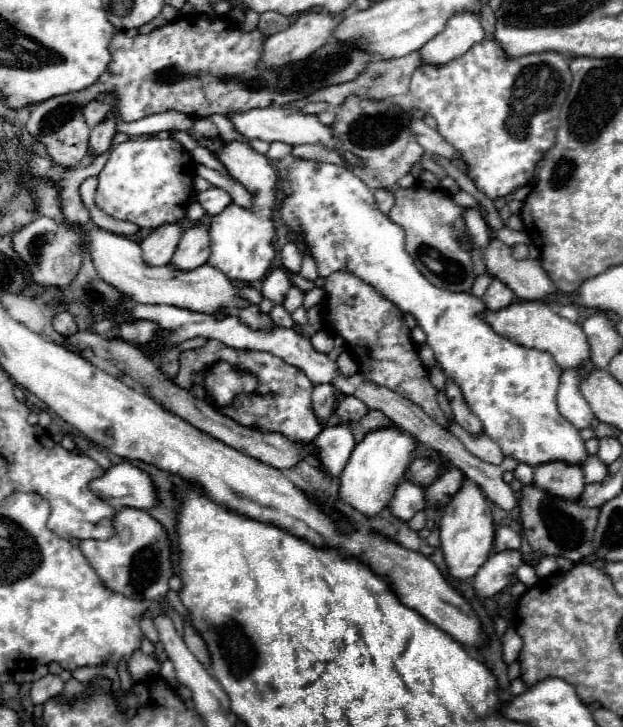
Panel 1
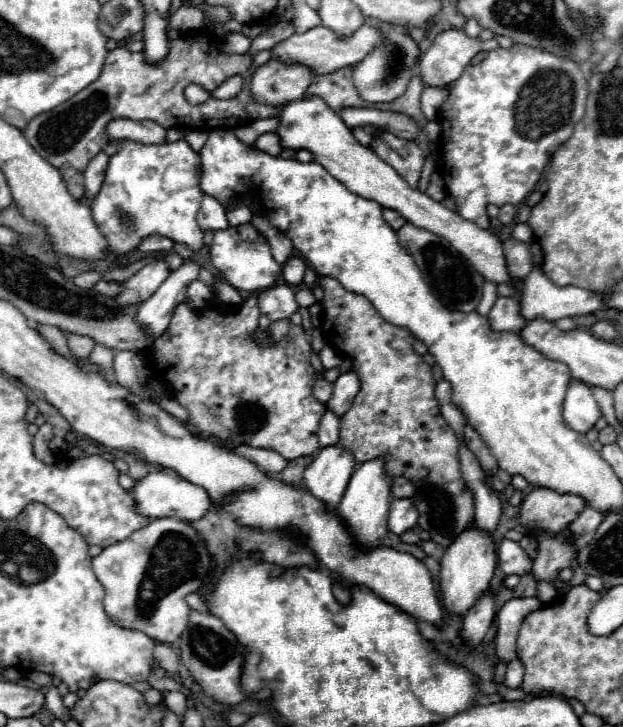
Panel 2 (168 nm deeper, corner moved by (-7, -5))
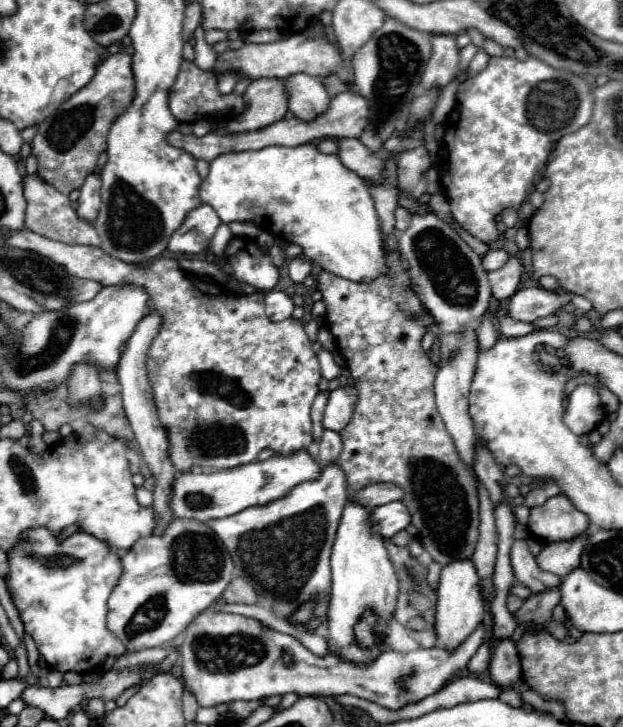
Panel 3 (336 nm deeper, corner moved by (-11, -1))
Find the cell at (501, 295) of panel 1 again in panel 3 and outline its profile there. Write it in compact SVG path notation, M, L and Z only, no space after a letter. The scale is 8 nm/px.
M507 314L499 316L499 334L501 336L523 336L523 334L529 334L535 330L539 330L539 328L529 322L519 322Z

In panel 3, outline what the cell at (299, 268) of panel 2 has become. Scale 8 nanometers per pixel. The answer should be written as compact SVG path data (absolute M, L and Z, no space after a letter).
M293 258L289 262L289 276L293 282L303 282L313 270L313 264L307 258Z

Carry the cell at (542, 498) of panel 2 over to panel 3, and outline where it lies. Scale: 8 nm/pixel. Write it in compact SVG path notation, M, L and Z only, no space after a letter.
M557 494L545 504L531 508L527 528L541 540L559 542L583 534L589 528L589 520L571 504L567 496Z

